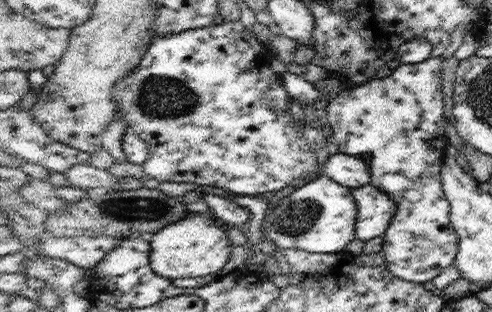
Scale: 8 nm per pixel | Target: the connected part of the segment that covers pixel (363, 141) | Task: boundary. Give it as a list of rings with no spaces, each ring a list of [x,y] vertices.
[[[434,57],[418,64],[403,63],[387,77],[375,78],[362,86],[342,92],[329,102],[328,107],[330,126],[341,152],[369,162],[373,170],[371,183],[386,190],[398,202],[398,213],[384,236],[386,266],[394,276],[420,283],[432,281],[444,272],[450,264],[454,264],[456,252],[460,252],[460,238],[452,220],[448,220],[449,199],[445,196],[441,176],[442,156],[448,144],[444,94],[440,90],[442,62],[441,57]]]

